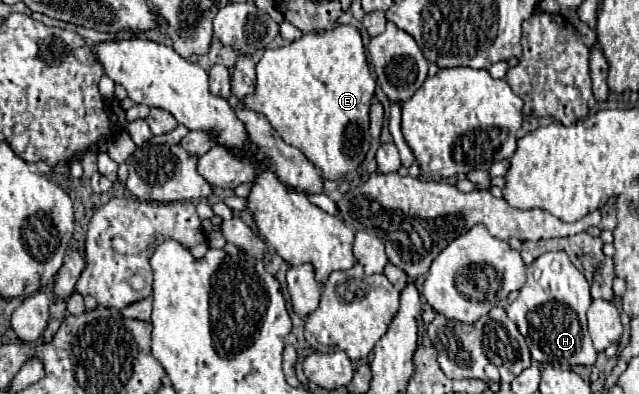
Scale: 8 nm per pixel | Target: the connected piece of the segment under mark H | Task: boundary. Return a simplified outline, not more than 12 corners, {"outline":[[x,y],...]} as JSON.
{"outline":[[565,252],[527,266],[505,312],[535,362],[593,366],[589,282]]}

